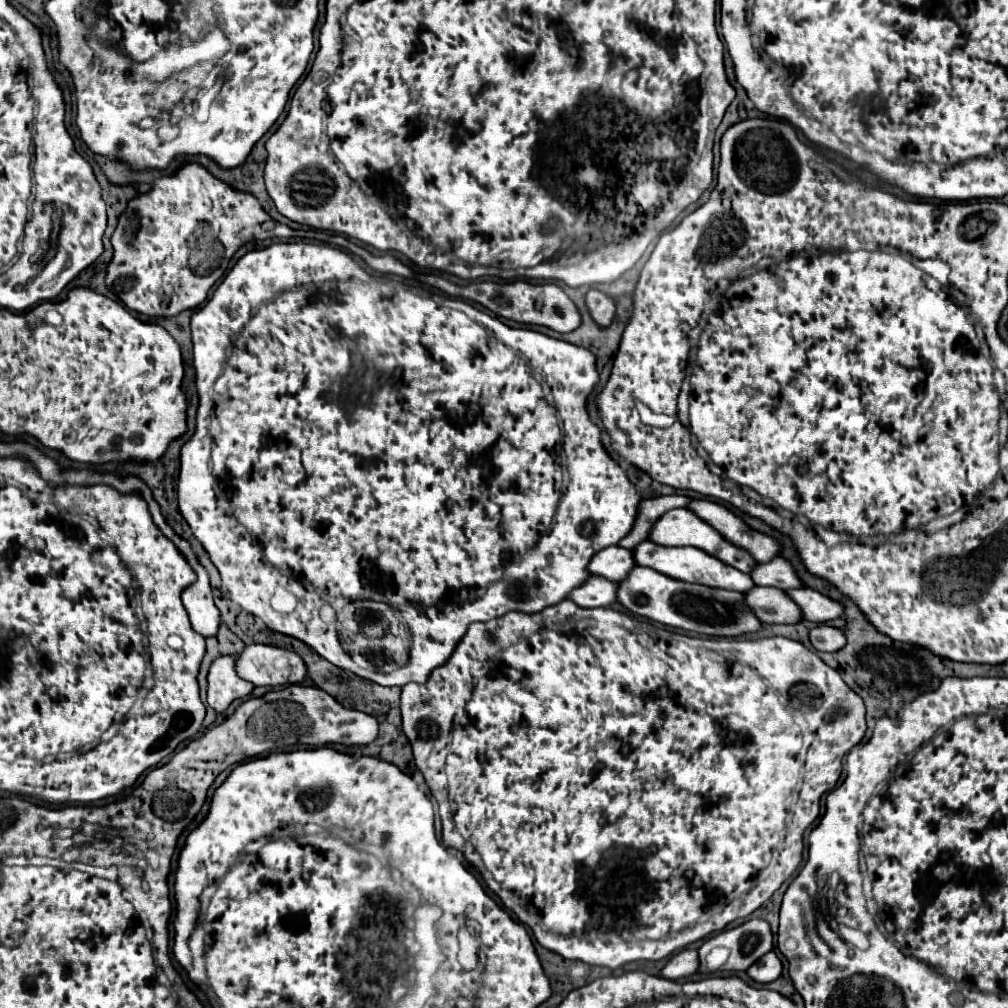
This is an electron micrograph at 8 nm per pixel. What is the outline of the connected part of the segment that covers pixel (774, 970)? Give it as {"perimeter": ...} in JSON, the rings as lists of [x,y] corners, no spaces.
{"perimeter":[[[768,952],[764,954],[760,960],[756,960],[750,968],[748,968],[748,976],[756,982],[774,982],[782,972],[782,962],[776,956],[776,952]]]}

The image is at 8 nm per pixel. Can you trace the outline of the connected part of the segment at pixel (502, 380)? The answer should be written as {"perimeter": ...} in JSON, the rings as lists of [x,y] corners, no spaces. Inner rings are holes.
{"perimeter":[[[278,242],[242,256],[216,288],[212,298],[192,314],[192,342],[192,364],[196,370],[200,402],[196,412],[196,432],[180,450],[180,512],[190,524],[194,536],[210,554],[234,603],[259,617],[270,629],[306,642],[342,670],[352,670],[354,674],[370,678],[382,686],[426,682],[430,672],[450,658],[472,622],[488,622],[510,610],[540,612],[542,608],[564,600],[574,588],[578,588],[578,584],[584,584],[590,578],[586,564],[592,556],[602,548],[618,544],[636,524],[642,496],[630,482],[626,470],[610,458],[602,446],[602,432],[586,408],[588,396],[600,376],[596,356],[584,346],[556,340],[528,328],[510,328],[496,316],[488,316],[468,302],[408,286],[384,274],[368,274],[348,252],[342,252],[336,246],[310,242]],[[562,464],[570,474],[570,484],[564,492]],[[322,592],[334,598],[358,602],[344,606],[344,610],[338,612],[338,624],[328,626],[322,624],[318,614],[324,604]],[[372,600],[382,600],[404,612],[410,632],[402,620],[384,614],[384,604],[380,606],[380,602]],[[364,668],[372,668],[378,674],[372,676]]]}

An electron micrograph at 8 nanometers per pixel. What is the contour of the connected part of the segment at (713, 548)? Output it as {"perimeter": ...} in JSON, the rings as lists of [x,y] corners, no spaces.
{"perimeter":[[[676,508],[676,510],[666,512],[654,524],[654,528],[650,532],[650,540],[660,544],[660,546],[694,546],[694,548],[700,548],[700,550],[720,558],[724,564],[730,564],[730,566],[734,566],[746,574],[750,574],[750,568],[754,568],[754,564],[758,564],[756,560],[750,560],[748,552],[742,552],[742,548],[734,548],[734,544],[730,544],[728,540],[722,540],[722,536],[718,536],[718,532],[714,532],[714,528],[710,528],[710,524],[700,520],[700,516],[694,516],[694,512],[690,508]]]}

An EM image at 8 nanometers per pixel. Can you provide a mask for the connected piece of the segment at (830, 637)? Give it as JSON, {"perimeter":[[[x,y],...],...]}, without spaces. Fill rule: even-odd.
{"perimeter":[[[822,624],[810,632],[810,642],[820,652],[836,652],[846,646],[846,636],[844,630]]]}

